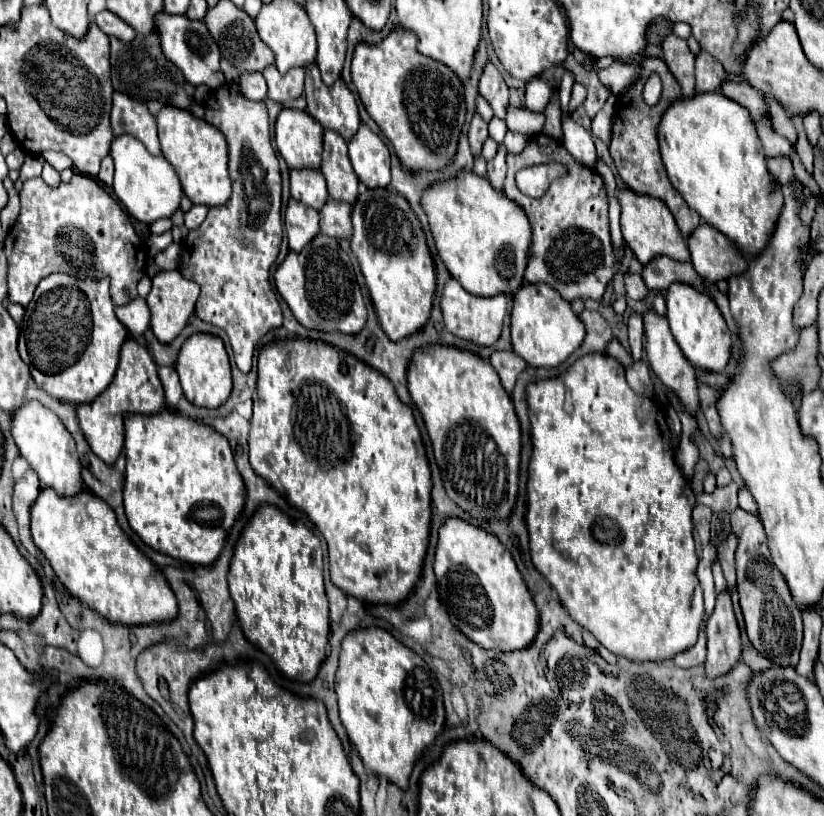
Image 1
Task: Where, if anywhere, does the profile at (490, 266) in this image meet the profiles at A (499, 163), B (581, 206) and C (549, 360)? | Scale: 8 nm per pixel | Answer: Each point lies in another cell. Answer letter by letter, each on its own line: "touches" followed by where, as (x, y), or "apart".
A: touches (492, 184)
B: touches (530, 228)
C: touches (518, 286)

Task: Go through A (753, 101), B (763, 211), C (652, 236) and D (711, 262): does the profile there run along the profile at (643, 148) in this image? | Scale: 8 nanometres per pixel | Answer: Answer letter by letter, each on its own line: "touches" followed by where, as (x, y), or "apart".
A: apart
B: touches (665, 167)
C: touches (665, 206)
D: touches (694, 228)

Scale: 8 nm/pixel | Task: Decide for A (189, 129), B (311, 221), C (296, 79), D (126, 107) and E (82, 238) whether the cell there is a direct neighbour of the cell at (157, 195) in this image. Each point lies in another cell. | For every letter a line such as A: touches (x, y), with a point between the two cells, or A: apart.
A: touches (175, 172)
B: apart
C: apart
D: touches (139, 141)
E: touches (122, 207)

